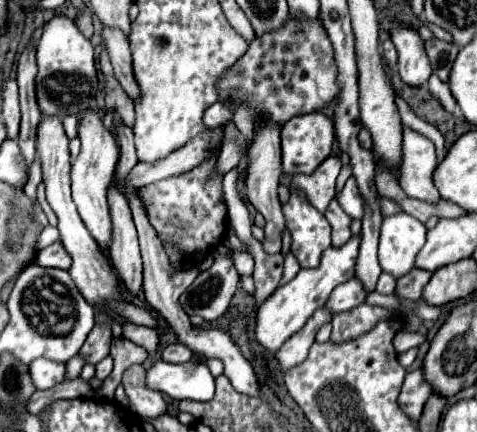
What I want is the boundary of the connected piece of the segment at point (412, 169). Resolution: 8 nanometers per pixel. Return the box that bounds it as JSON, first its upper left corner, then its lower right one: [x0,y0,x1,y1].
[398,126,440,202]

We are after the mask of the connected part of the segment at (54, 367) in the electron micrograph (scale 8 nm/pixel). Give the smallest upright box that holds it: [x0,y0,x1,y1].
[28,358,64,390]

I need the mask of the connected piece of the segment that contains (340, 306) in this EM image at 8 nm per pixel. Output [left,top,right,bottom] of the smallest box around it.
[324,280,368,312]

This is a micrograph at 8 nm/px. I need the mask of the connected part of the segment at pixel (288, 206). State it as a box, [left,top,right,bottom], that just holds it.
[282,190,330,268]

